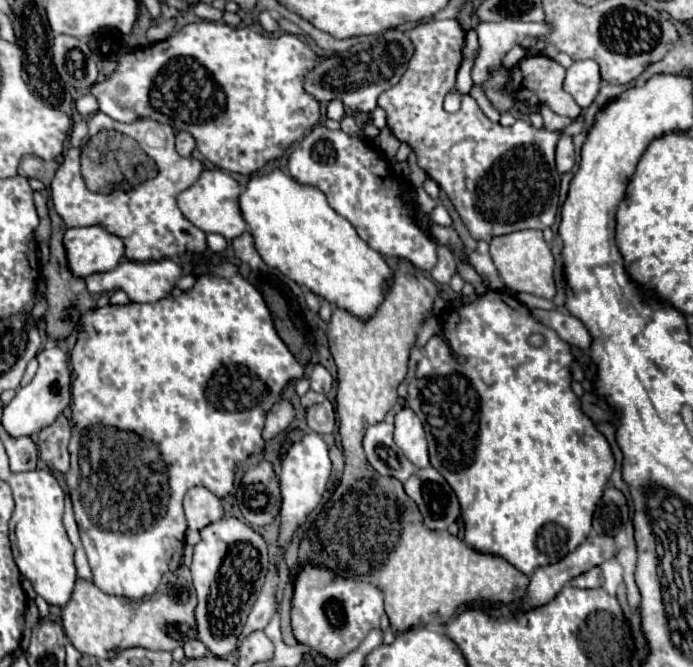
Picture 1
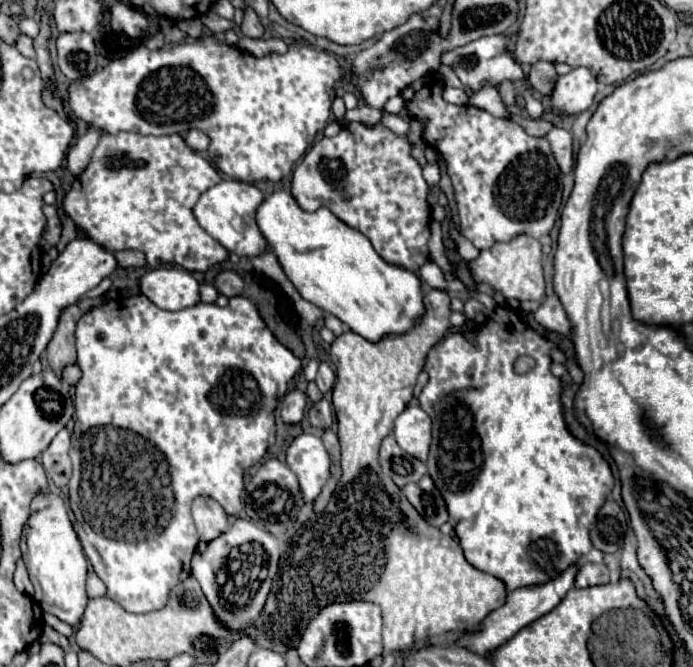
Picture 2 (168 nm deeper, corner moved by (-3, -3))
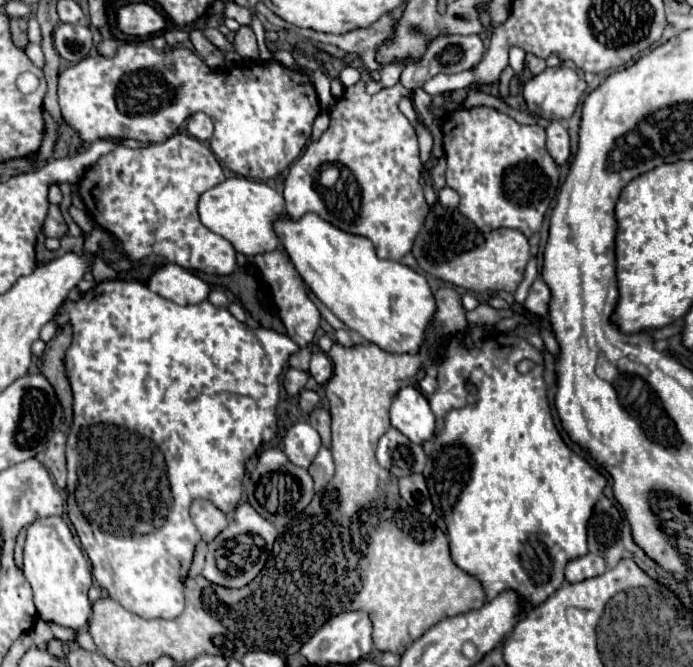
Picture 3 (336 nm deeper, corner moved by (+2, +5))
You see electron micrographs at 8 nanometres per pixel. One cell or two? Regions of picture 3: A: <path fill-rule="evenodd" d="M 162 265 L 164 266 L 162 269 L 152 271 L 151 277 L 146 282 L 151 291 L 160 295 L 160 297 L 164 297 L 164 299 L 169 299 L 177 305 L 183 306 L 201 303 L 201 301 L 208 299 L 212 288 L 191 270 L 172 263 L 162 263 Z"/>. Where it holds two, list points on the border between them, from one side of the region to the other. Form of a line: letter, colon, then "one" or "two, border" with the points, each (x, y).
A: one

